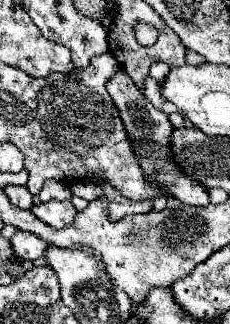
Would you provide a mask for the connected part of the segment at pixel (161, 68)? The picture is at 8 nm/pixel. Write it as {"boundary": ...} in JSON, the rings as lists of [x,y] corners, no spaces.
{"boundary":[[[155,62],[150,68],[150,75],[159,83],[162,84],[170,71],[166,63]]]}

